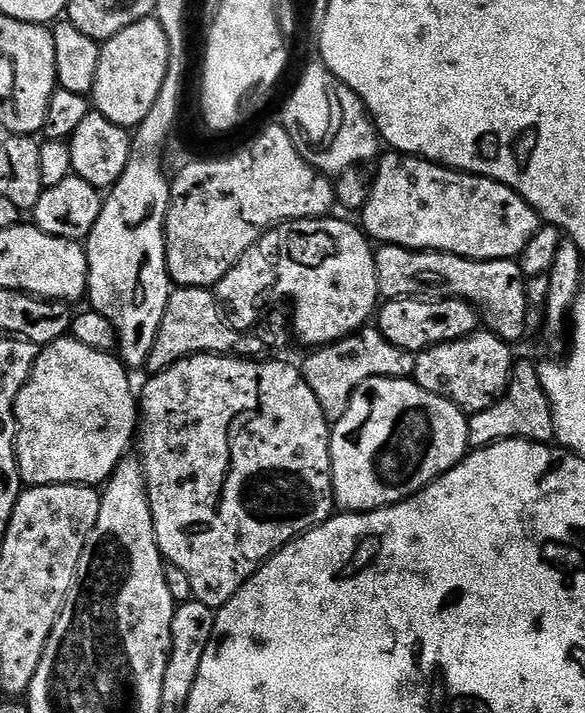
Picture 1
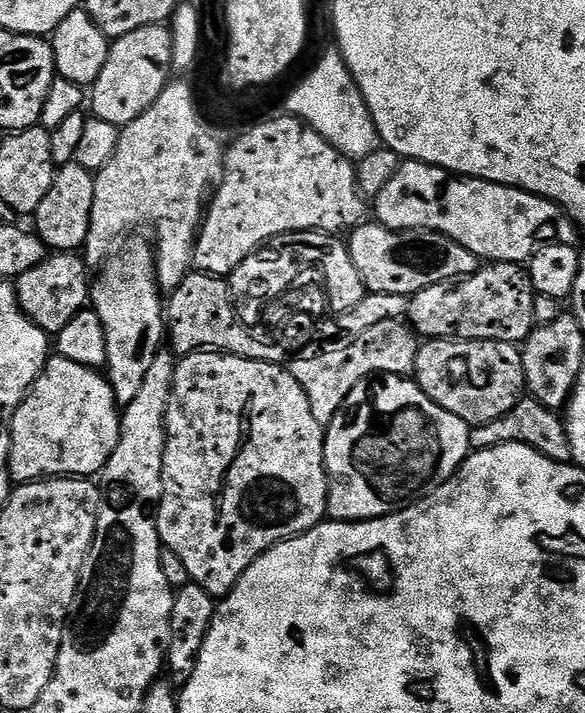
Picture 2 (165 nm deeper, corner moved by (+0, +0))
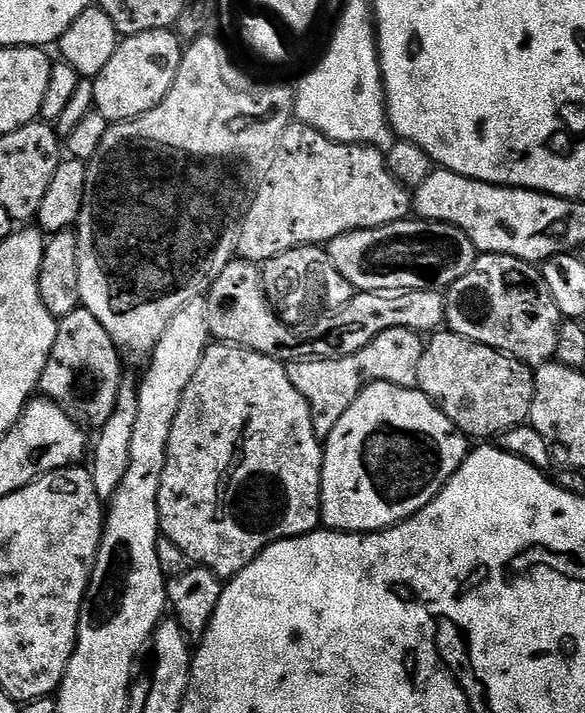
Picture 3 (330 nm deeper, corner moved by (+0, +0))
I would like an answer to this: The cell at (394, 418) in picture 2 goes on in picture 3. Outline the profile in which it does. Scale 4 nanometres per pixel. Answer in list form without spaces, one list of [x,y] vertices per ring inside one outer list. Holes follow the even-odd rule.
[[[374,382],[365,386],[358,394],[358,398],[354,398],[350,410],[346,410],[346,414],[342,414],[342,418],[338,418],[338,426],[334,426],[328,439],[323,441],[322,447],[324,449],[324,465],[320,479],[320,519],[323,527],[333,532],[366,533],[383,532],[385,528],[392,528],[395,524],[408,520],[418,510],[425,508],[444,489],[444,483],[464,463],[464,457],[470,451],[470,440],[454,422],[450,422],[450,418],[446,418],[446,414],[442,414],[440,407],[425,392],[421,392],[419,387],[403,388],[394,386],[390,382]]]

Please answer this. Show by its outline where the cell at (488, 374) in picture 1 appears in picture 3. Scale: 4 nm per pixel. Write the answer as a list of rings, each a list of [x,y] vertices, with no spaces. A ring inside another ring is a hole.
[[[447,330],[437,331],[431,339],[425,343],[422,362],[418,362],[418,387],[440,407],[442,414],[446,414],[446,418],[450,418],[450,422],[454,422],[465,436],[496,438],[500,433],[527,421],[530,406],[534,402],[533,369],[513,356],[494,350],[490,346],[482,346]]]

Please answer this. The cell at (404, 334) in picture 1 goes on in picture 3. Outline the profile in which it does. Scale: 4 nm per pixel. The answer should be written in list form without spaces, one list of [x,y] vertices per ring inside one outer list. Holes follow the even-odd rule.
[[[477,255],[471,270],[462,274],[458,282],[450,285],[444,296],[444,324],[447,331],[513,356],[533,370],[541,364],[549,363],[555,357],[561,323],[560,311],[554,298],[550,298],[550,286],[546,286],[543,271],[537,265],[513,256]]]

